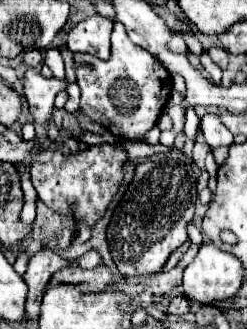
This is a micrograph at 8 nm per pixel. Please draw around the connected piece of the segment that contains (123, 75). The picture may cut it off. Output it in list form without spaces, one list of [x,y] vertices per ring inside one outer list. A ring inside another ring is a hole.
[[[115,23],[111,37],[111,59],[101,61],[87,53],[75,53],[75,73],[81,87],[79,111],[91,121],[109,127],[121,139],[145,139],[147,131],[157,123],[163,107],[171,95],[169,71],[143,47],[135,45],[127,35],[123,23]],[[89,63],[89,65],[85,65]]]

